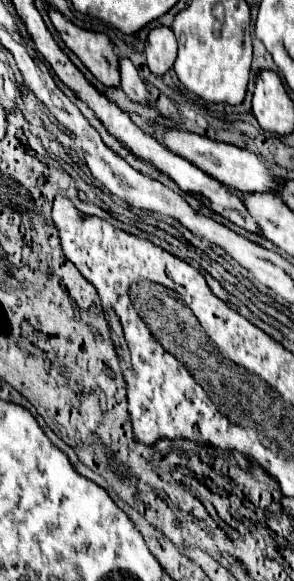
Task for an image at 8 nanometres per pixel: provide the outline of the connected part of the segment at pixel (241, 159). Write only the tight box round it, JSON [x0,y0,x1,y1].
[150,117,276,193]

